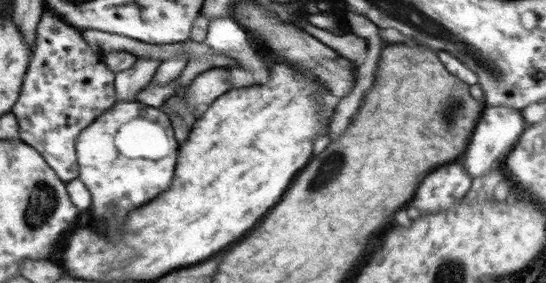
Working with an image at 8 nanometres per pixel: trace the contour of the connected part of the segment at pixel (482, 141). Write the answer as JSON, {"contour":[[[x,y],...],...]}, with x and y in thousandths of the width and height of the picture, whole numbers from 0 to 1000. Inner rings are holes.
{"contour":[[[894,378],[877,449],[870,463],[864,505],[848,541],[850,597],[861,618],[863,633],[883,625],[886,611],[894,611],[907,583],[916,583],[927,562],[930,541],[949,505],[956,466],[960,463],[963,431],[952,385],[941,378]]]}

